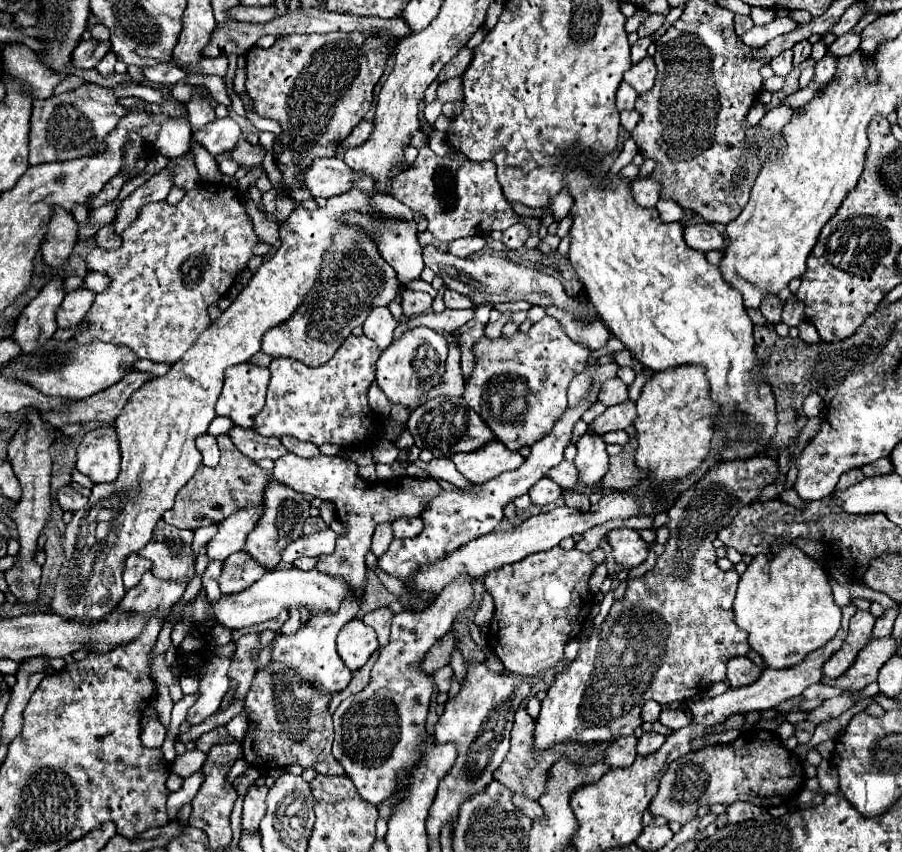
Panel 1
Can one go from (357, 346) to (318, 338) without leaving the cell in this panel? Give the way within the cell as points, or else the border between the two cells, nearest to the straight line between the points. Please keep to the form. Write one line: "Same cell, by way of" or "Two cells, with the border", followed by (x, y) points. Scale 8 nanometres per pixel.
Two cells, with the border (272, 359), (290, 357), (319, 367), (319, 365), (329, 361), (339, 350), (343, 341), (352, 335)

